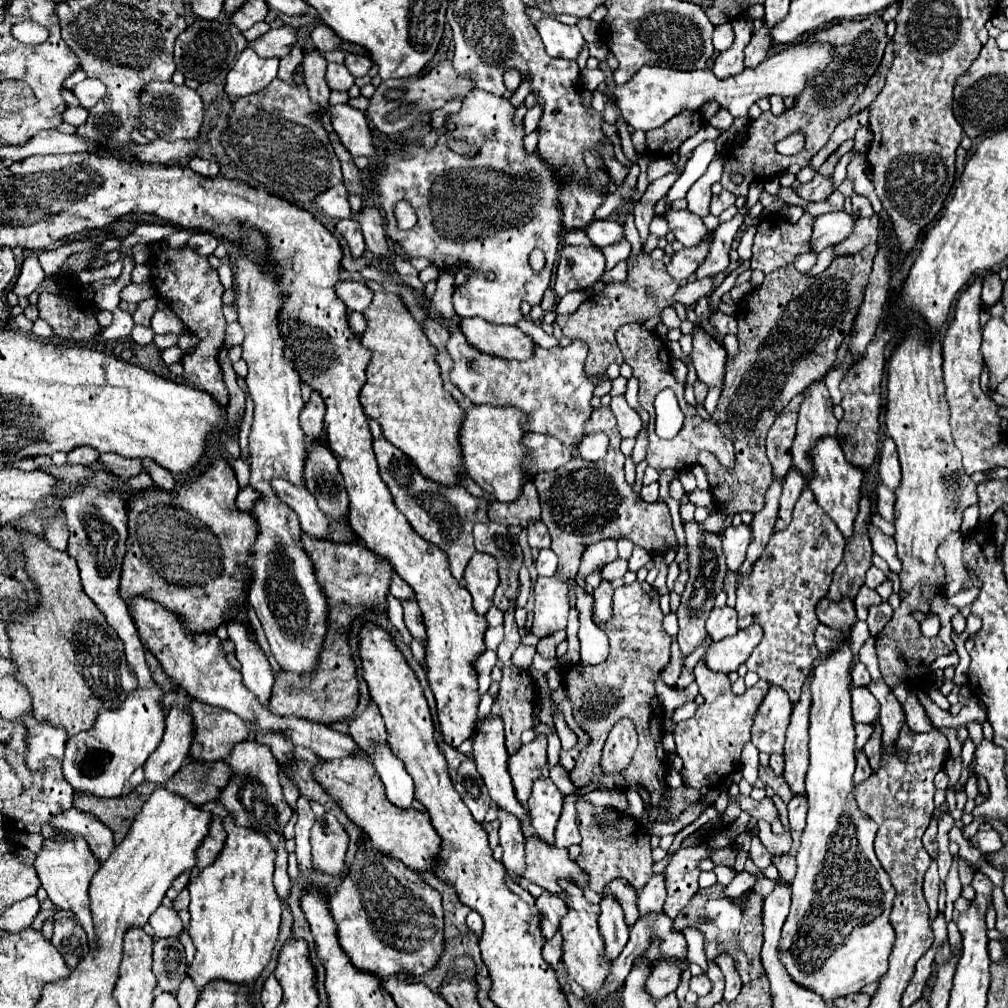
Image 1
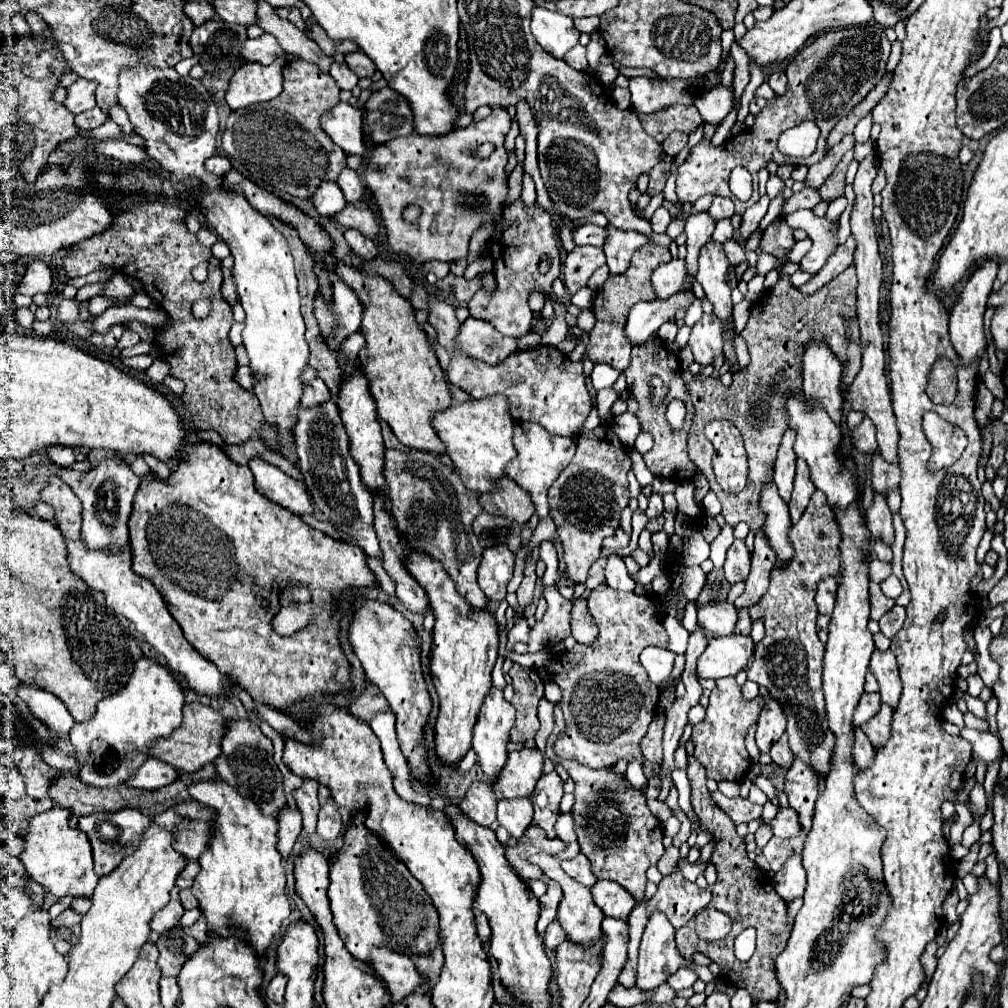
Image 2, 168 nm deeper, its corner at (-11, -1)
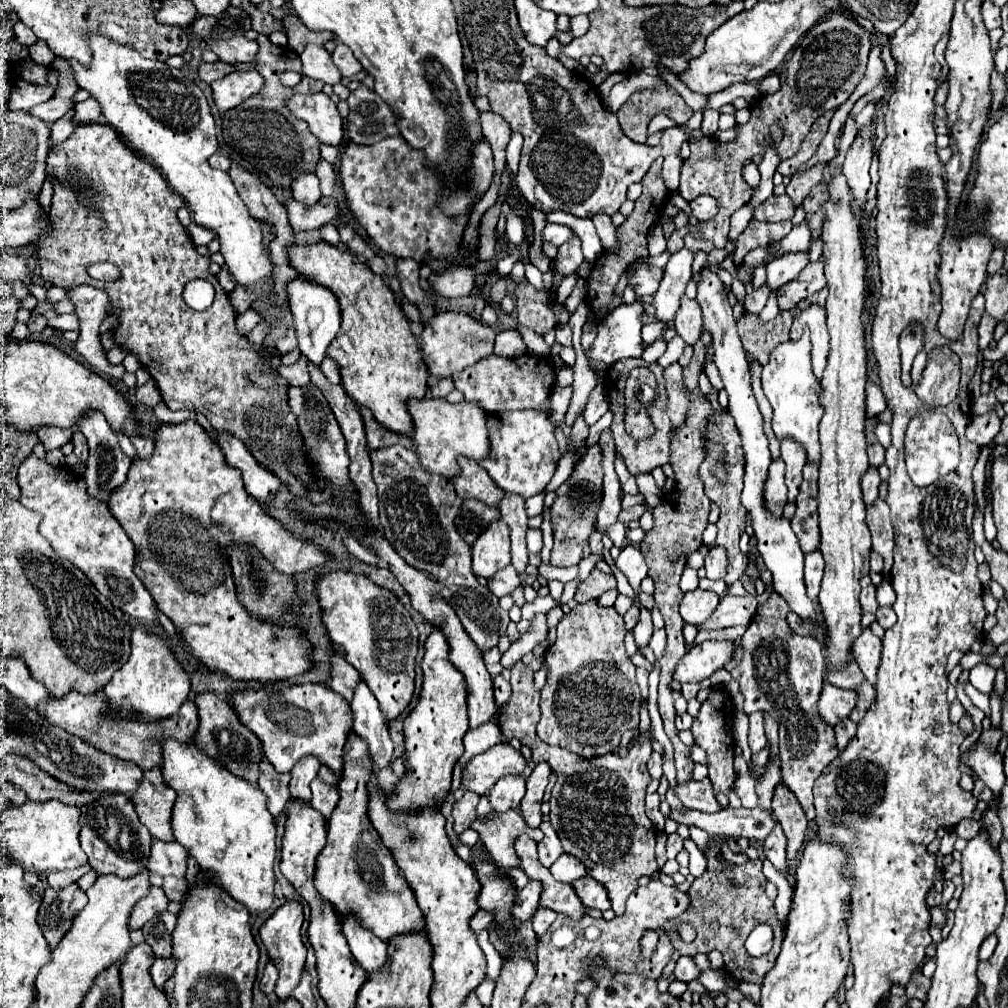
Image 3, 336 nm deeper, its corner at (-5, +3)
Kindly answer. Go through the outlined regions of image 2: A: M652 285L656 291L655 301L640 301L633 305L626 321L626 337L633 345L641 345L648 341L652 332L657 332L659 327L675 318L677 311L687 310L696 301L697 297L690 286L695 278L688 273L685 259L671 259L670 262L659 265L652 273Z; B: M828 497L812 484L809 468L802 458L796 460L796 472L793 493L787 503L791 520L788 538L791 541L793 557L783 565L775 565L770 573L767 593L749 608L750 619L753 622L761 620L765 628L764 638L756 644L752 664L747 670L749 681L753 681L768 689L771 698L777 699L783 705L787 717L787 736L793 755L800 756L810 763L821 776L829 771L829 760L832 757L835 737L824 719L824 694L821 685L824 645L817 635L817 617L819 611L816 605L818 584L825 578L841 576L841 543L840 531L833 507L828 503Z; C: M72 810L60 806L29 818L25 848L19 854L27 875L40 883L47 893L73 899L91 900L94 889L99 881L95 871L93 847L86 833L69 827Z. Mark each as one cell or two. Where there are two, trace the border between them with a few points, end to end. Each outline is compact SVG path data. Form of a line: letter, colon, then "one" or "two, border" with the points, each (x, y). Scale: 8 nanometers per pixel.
A: two, border (689, 287), (677, 290), (667, 297), (657, 298)
B: two, border (816, 490), (809, 498), (801, 517), (791, 525)
C: one

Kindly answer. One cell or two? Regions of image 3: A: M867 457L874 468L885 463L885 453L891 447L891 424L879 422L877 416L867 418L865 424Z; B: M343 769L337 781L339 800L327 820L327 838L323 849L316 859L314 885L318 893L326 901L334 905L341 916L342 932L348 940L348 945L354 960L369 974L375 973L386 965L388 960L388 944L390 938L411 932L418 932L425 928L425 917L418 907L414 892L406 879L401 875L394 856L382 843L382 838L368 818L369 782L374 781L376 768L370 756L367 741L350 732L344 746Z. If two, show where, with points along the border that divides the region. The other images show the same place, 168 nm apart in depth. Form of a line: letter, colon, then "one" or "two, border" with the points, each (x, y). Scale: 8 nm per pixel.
A: two, border (878, 421), (873, 426), (873, 432), (878, 443), (885, 450)
B: two, border (340, 915), (347, 911), (351, 912), (365, 928), (369, 928), (386, 942)

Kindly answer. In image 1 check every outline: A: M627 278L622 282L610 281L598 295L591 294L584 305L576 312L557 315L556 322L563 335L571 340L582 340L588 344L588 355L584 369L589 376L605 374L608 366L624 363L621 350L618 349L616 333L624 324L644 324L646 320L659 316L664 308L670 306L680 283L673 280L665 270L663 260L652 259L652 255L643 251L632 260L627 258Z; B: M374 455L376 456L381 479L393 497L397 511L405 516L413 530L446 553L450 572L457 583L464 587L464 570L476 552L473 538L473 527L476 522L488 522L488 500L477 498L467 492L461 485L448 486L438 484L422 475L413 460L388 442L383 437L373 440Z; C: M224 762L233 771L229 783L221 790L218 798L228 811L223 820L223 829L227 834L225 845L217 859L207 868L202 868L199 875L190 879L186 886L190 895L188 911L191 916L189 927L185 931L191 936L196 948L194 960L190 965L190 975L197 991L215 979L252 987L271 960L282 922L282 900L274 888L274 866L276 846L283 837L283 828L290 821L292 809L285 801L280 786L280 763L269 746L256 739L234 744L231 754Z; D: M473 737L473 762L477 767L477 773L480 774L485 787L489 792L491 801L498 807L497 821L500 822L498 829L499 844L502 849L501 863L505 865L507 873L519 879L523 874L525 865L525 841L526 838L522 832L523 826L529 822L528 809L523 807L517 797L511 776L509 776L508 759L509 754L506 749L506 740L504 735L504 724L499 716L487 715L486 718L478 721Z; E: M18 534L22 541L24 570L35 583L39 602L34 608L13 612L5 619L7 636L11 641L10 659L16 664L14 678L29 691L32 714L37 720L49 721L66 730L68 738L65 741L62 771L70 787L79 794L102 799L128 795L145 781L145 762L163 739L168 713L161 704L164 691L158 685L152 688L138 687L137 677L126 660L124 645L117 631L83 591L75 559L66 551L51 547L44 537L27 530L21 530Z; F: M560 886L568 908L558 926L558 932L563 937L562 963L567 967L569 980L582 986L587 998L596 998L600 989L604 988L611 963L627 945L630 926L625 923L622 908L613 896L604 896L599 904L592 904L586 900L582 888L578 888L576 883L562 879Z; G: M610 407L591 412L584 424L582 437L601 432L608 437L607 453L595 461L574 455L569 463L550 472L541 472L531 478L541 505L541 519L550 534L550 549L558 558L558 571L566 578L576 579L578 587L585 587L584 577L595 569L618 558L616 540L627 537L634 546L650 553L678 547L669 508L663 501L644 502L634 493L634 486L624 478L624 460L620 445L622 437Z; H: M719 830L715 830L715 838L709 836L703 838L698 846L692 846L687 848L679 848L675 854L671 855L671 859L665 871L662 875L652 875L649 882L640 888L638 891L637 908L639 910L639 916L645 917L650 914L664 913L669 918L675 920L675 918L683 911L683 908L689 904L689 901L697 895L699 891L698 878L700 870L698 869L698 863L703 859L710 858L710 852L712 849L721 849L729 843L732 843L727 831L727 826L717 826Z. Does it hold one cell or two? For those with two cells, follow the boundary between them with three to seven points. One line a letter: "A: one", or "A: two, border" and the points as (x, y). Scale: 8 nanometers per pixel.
A: one
B: one
C: two, border (228, 813), (234, 816), (237, 824), (252, 826), (260, 831), (275, 847)
D: two, border (498, 808), (500, 807), (512, 813), (523, 825)
E: two, border (137, 687), (133, 688), (116, 707), (102, 708), (88, 729), (68, 737)
F: two, border (599, 904), (597, 926), (603, 943), (602, 955), (611, 962)
G: two, border (615, 540), (613, 538), (606, 538), (591, 543), (582, 552), (576, 578)
H: two, border (663, 875), (666, 891), (662, 905), (663, 912)

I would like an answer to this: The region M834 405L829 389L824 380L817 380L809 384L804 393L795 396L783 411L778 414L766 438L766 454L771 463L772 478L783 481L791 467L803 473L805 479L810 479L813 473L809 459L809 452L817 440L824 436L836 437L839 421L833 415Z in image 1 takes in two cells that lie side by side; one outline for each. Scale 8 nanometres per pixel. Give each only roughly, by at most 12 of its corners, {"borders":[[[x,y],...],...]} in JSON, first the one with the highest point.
{"borders":[[[824,380],[799,405],[792,467],[810,479],[809,452],[839,421]],[[795,396],[778,414],[766,438],[772,478],[792,467],[799,405]]]}

